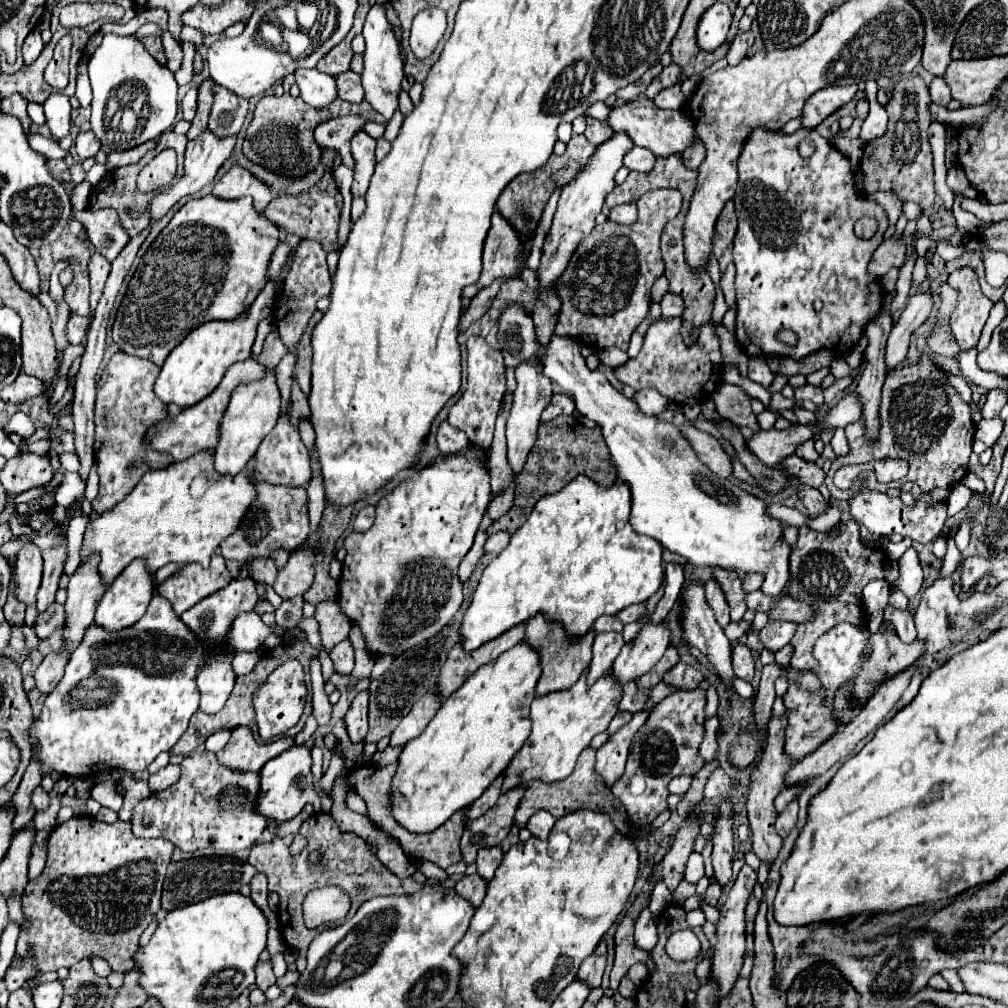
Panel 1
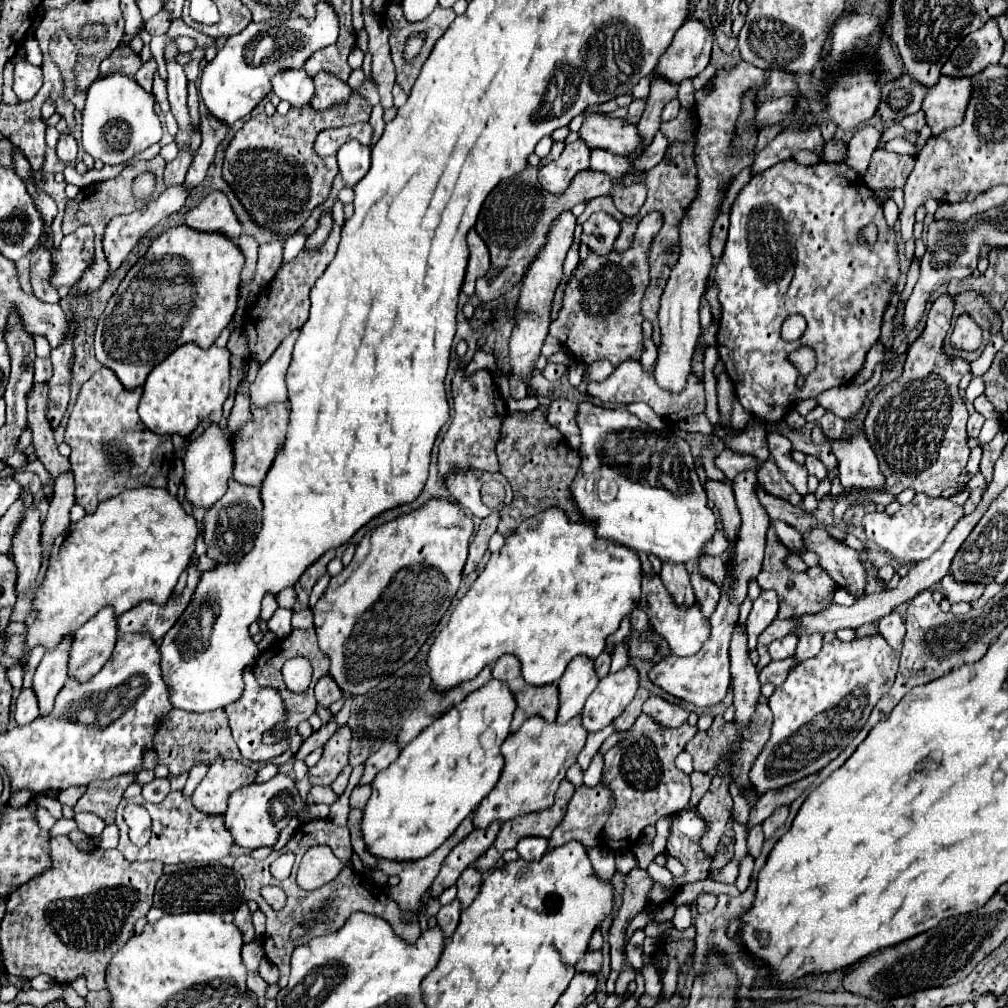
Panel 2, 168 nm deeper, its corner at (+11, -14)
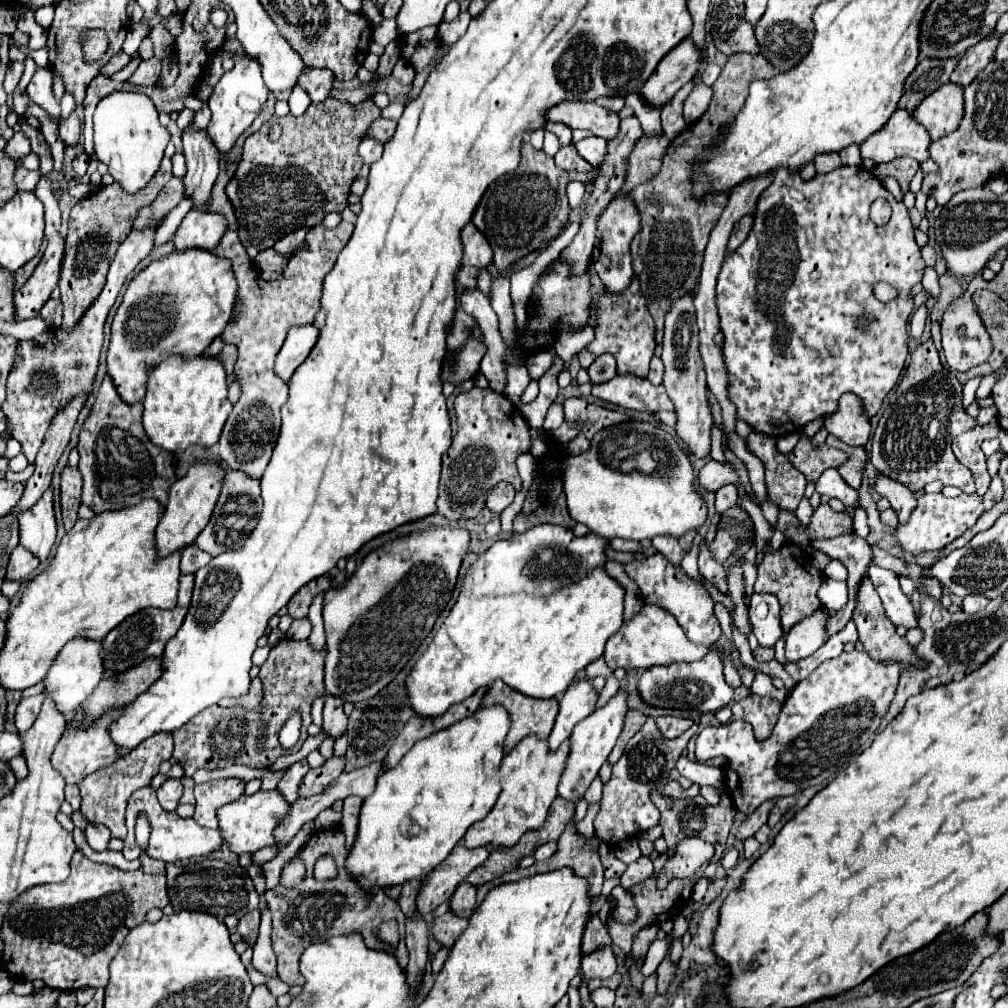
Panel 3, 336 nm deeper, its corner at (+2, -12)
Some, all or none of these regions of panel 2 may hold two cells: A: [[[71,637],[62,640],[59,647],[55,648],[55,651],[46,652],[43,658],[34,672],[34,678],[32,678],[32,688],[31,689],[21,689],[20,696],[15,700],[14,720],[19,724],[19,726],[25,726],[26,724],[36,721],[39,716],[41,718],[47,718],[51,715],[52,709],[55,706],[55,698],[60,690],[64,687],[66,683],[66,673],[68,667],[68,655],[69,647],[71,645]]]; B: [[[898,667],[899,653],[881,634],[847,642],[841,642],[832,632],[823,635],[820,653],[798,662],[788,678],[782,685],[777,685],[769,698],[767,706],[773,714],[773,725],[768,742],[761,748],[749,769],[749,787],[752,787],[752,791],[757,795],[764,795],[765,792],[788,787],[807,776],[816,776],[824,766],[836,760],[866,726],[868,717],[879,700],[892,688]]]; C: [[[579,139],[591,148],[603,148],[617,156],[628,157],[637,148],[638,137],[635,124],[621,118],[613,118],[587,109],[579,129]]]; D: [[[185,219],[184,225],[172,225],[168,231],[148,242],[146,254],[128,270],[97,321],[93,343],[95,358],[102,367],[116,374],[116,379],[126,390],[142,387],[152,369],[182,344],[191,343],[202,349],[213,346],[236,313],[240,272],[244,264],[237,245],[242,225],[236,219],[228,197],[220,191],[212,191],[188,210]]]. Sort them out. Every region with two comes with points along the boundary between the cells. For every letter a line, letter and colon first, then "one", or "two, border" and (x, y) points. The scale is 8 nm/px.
A: two, border (32, 689), (32, 693), (36, 698), (38, 715)
B: one
C: one
D: two, border (183, 226), (198, 231), (216, 232), (236, 243)

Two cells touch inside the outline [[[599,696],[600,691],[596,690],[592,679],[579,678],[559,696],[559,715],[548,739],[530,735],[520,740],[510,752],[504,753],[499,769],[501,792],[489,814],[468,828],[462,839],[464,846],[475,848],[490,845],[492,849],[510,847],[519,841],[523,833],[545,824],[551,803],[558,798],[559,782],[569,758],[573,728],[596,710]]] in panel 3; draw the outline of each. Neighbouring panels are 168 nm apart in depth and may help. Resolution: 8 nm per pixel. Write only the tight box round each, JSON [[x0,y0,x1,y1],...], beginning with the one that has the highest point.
[[548,677,600,751],[462,735,570,849]]

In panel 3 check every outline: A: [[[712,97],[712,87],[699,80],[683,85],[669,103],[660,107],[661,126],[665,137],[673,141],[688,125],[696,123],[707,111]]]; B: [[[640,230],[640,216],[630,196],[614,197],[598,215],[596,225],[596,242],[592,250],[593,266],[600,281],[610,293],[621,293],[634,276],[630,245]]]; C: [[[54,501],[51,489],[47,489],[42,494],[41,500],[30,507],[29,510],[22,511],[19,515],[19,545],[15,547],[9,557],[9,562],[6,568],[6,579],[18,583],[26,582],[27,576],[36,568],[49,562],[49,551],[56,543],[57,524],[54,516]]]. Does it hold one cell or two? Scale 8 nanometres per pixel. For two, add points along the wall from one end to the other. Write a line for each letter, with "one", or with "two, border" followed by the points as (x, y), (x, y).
A: two, border (695, 82), (691, 91), (684, 99), (681, 108), (682, 118), (688, 124)
B: one
C: two, border (19, 545), (23, 545), (28, 549), (42, 564)

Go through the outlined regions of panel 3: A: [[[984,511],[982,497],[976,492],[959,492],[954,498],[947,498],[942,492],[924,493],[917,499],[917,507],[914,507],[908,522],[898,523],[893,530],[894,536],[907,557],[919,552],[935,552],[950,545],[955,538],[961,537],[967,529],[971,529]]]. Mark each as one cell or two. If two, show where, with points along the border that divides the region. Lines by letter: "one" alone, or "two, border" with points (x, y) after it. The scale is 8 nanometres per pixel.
A: one

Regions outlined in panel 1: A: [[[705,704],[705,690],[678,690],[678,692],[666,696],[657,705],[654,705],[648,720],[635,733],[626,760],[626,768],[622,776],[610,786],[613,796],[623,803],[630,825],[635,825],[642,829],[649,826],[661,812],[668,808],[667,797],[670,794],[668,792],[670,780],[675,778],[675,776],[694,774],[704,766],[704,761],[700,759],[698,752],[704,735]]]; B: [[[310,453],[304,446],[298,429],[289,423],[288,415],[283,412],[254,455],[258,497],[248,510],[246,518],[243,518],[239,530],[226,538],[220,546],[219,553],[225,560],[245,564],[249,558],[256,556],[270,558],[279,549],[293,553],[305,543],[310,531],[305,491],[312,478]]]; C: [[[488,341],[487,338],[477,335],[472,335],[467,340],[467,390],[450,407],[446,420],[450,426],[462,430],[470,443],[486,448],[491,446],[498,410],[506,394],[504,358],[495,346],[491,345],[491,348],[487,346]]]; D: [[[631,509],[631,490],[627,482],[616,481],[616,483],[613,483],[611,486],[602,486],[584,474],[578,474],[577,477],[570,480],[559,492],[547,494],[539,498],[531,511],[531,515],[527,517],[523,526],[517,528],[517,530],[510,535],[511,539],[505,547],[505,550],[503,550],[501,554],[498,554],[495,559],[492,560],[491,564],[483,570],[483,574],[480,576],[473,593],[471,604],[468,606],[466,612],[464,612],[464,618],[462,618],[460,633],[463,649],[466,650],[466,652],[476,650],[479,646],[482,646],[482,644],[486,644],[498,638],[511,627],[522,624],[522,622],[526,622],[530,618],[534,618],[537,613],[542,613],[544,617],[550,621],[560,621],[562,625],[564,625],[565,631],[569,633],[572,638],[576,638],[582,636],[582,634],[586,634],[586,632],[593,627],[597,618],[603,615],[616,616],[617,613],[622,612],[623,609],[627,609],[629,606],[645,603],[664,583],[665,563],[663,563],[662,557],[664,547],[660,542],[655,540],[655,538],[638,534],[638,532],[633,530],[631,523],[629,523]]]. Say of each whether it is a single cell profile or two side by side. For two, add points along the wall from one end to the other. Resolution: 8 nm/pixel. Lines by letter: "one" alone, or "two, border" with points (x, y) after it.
A: one
B: two, border (257, 478), (259, 477), (273, 484), (305, 487)
C: one
D: one

